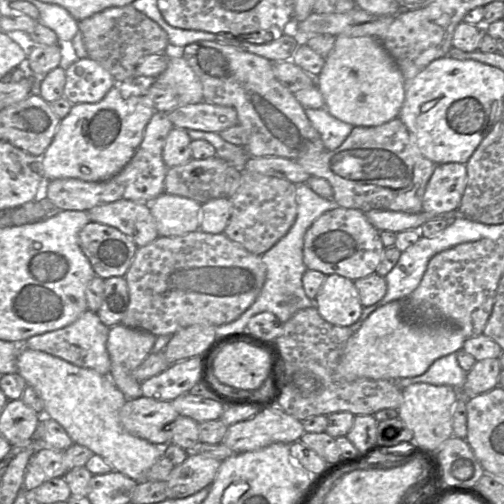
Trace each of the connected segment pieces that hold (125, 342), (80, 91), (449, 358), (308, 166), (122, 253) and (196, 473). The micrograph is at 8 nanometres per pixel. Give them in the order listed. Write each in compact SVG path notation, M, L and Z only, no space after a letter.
M121 324L109 329L106 349L111 362L110 378L127 400L142 396L141 383L133 378L133 372L151 353L156 337Z
M81 58L65 69L63 98L72 105L96 103L115 85L111 74L91 58Z
M451 353L434 361L422 375L392 381L396 381L397 386L402 390L411 384L429 383L452 386L461 393L466 376L467 372L458 363L457 353Z
M399 117L378 126L354 126L338 148L310 153L295 161L311 176L329 182L333 189L333 200L339 207L362 212L422 212L423 195L436 166L423 156Z
M95 222L86 224L79 232L78 239L79 246L96 276L103 280L111 277L124 277L138 248L127 235L117 228Z
M189 453L187 458L174 467L166 481L168 499L191 496L214 481L221 461L198 453Z

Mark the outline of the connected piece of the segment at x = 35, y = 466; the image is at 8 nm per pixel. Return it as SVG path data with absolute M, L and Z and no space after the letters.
M39 446L27 465L23 491L28 493L53 478L63 477L67 472L63 451Z

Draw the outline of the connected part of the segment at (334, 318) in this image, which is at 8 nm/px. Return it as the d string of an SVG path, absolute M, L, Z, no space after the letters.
M337 274L326 276L314 305L327 322L338 326L354 324L364 308L354 281Z

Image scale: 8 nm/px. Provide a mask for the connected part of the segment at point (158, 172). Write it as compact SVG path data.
M155 111L145 127L143 140L134 156L118 174L102 182L85 182L73 178L46 181L46 198L56 211L89 211L93 207L119 200L150 204L164 193L168 168L162 159L162 149L168 133L173 128L166 112Z

